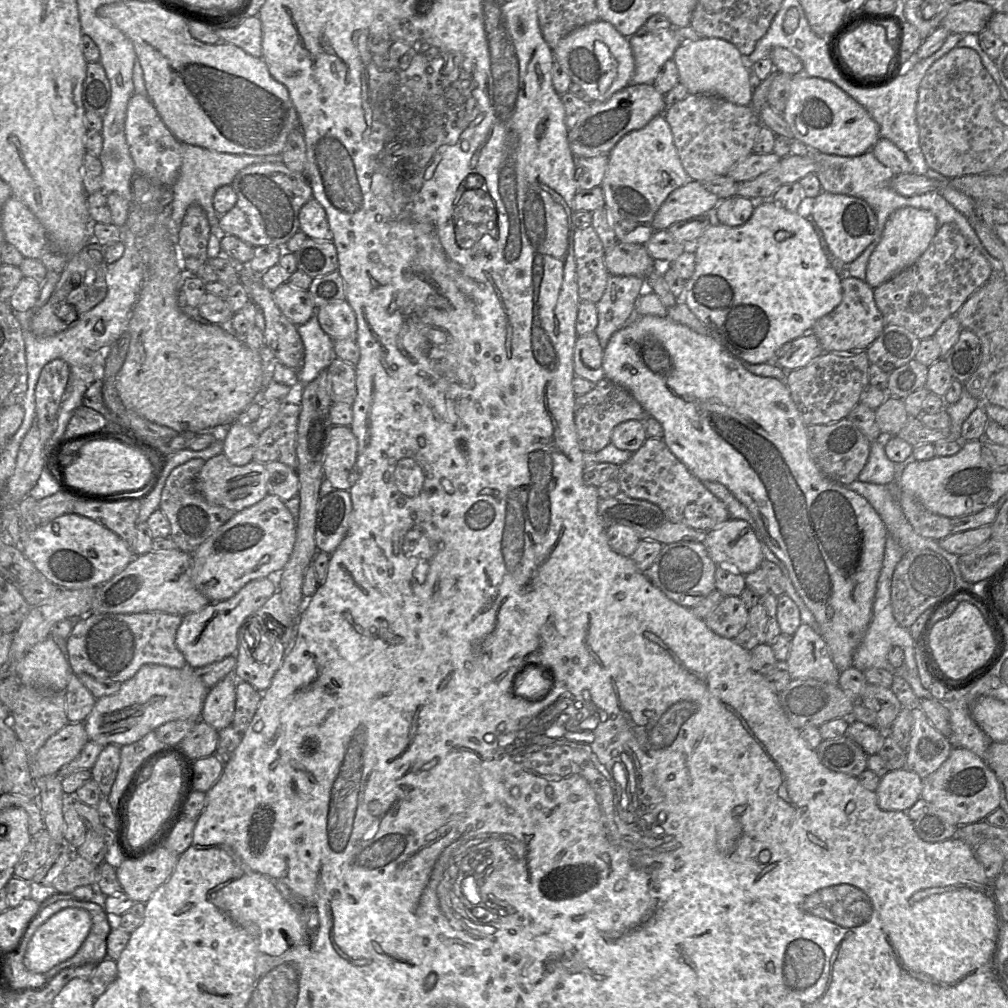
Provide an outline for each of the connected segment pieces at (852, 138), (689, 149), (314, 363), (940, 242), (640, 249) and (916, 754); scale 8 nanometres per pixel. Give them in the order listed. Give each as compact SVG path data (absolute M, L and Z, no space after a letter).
M806 74L792 76L782 116L794 139L824 154L860 156L871 151L880 138L877 123L863 106L833 82Z
M691 94L669 106L664 117L670 125L674 144L684 170L695 181L726 176L739 160L753 153L755 138L762 126L749 106L734 104L710 94Z
M316 312L309 321L298 326L298 333L304 344L305 356L297 375L299 384L308 384L336 357L334 340L321 328Z
M947 223L939 226L927 250L912 266L874 289L874 299L882 313L885 326L902 326L922 340L932 337L946 319L956 315L968 298L986 283L991 275L992 267L987 259L960 233L956 225Z
M618 241L604 256L610 275L646 278L654 269L654 259L643 244Z
M919 706L910 709L913 727L905 768L925 779L945 762L953 747L950 740L932 726Z

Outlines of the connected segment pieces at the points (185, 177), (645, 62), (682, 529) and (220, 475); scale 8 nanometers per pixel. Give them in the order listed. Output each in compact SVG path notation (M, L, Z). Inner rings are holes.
M182 143L183 163L179 177L173 185L174 194L173 212L170 217L170 225L181 227L188 208L197 204L201 206L207 214L212 233L208 242L208 257L225 257L221 248L223 235L220 233L220 215L214 209L214 196L216 191L225 185L231 185L238 173L250 165L265 163L283 163L282 154L270 156L252 156L221 153L199 146Z
M645 24L637 30L636 35L629 38L629 42L635 60L635 71L630 84L654 84L659 70L667 60L673 59L675 50L680 45L673 27L647 32Z
M621 490L611 498L599 499L598 516L607 529L613 525L625 525L632 528L640 540L655 540L662 545L680 541L703 542L708 531L697 530L684 524L669 521L659 507L641 499L631 498Z
M221 453L205 462L197 475L196 489L209 503L239 512L257 504L268 495L266 466L254 460L244 466L236 466Z

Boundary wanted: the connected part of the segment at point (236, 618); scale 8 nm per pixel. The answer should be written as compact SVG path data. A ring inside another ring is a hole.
M265 577L252 580L247 583L237 594L228 600L217 603L210 603L199 611L190 613L183 617L181 625L176 633L176 646L183 654L187 665L192 668L201 668L223 660L234 655L239 646L239 632L243 624L250 620L259 620L261 616L255 618L256 612L261 606L278 591L277 579L275 577Z

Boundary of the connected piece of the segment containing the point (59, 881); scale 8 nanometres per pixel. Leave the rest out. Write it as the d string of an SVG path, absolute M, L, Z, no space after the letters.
M74 853L52 886L57 891L64 893L71 893L80 886L95 886L98 880L98 870L98 865L94 865Z

